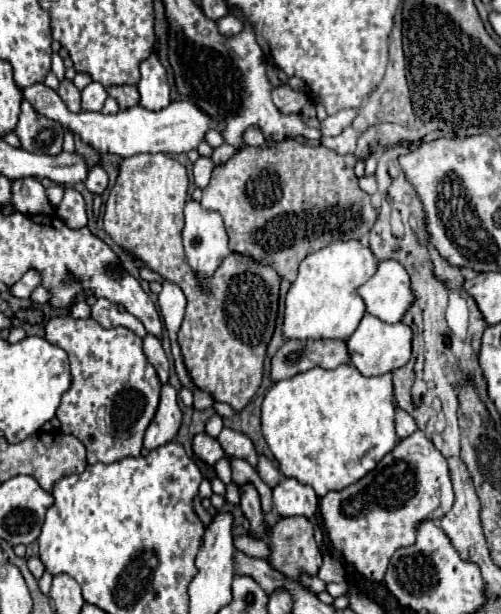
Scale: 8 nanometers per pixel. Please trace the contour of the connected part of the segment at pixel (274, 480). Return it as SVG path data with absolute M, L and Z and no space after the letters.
M258 456L258 466L256 466L256 472L260 474L260 478L270 486L270 488L274 488L280 480L282 480L282 474L280 474L280 470L266 458L266 456Z

